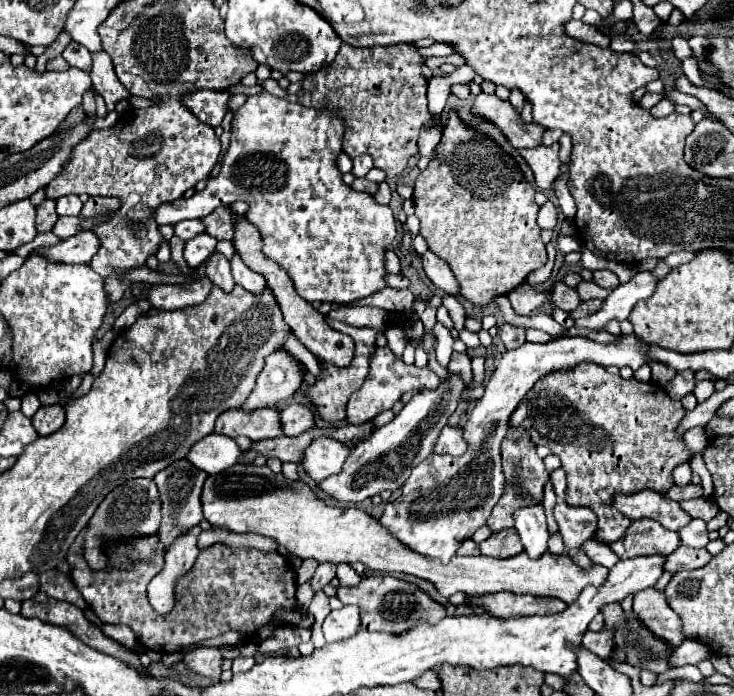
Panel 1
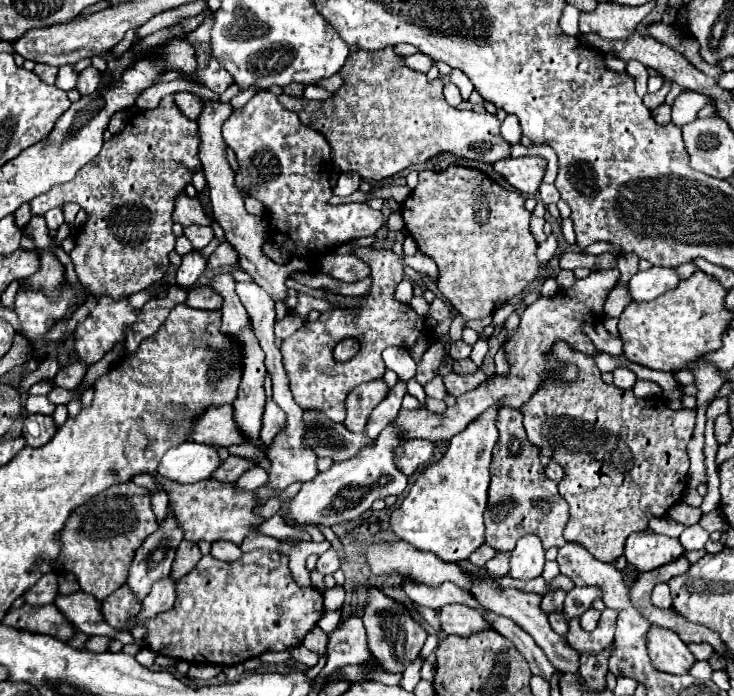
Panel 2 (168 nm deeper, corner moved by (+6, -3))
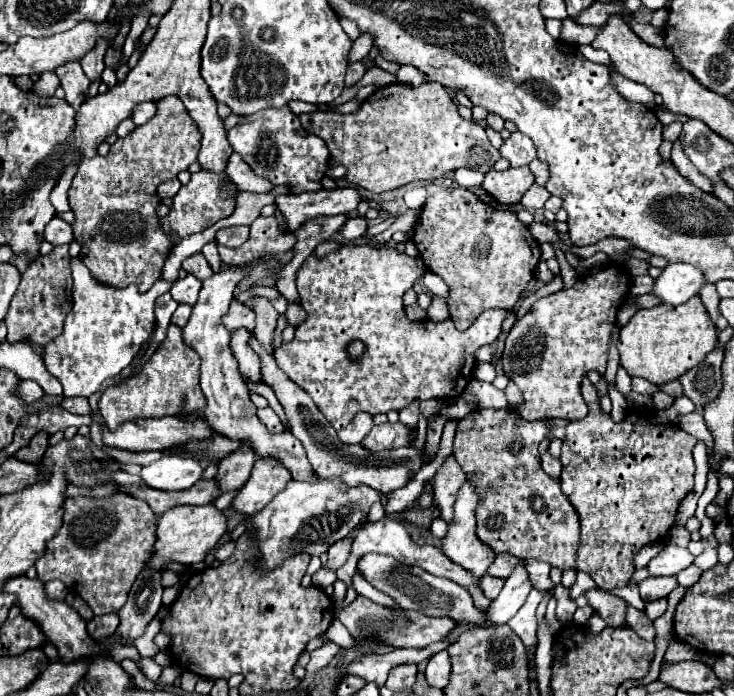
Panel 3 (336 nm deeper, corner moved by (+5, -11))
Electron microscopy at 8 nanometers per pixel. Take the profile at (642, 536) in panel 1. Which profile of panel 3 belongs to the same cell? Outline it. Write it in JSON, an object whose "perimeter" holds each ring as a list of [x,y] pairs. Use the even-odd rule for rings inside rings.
{"perimeter":[[[665,546],[651,562],[647,564],[649,576],[675,576],[677,572],[685,570],[693,564],[693,554],[687,548],[679,546]]]}

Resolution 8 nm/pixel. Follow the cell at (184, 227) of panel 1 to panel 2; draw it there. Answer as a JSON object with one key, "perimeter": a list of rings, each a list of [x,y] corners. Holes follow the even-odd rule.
{"perimeter":[[[188,226],[184,228],[184,236],[192,242],[196,250],[200,250],[214,238],[214,232],[210,226]]]}

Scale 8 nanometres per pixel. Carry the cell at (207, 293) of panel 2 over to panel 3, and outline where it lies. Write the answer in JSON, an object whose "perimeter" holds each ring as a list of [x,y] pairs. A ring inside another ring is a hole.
{"perimeter":[[[233,298],[227,314],[223,316],[223,324],[229,332],[237,328],[249,328],[249,332],[253,332],[253,312],[245,304],[237,302],[237,298]]]}

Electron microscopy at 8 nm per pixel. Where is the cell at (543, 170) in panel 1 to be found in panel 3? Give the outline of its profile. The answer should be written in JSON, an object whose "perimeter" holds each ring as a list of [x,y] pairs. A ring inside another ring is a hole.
{"perimeter":[[[529,166],[507,168],[505,172],[491,170],[485,174],[483,188],[501,204],[517,204],[521,196],[535,184],[535,176]]]}

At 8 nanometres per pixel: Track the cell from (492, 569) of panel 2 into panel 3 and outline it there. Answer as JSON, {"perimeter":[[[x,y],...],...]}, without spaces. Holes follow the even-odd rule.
{"perimeter":[[[485,574],[483,578],[481,578],[481,588],[483,588],[483,592],[485,592],[485,596],[489,596],[489,598],[495,598],[499,592],[501,592],[501,588],[503,588],[503,578],[493,578],[493,576],[489,576],[489,574]]]}

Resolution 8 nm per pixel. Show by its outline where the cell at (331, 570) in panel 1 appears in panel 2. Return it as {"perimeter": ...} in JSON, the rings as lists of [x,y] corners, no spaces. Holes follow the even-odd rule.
{"perimeter":[[[334,548],[326,550],[326,552],[318,558],[316,570],[318,570],[318,572],[322,572],[324,576],[326,576],[326,574],[334,574],[338,568],[340,568],[340,558],[338,558],[338,554],[336,554],[336,550],[334,550]]]}

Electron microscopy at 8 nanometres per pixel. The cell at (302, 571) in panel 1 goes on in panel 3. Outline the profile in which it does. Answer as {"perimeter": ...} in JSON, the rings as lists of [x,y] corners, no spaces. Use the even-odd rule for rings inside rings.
{"perimeter":[[[321,566],[321,568],[319,568],[311,578],[313,578],[313,584],[315,584],[315,586],[319,586],[319,588],[331,586],[331,584],[337,580],[335,572],[329,572],[329,570],[327,570],[327,568],[323,568],[323,566]]]}

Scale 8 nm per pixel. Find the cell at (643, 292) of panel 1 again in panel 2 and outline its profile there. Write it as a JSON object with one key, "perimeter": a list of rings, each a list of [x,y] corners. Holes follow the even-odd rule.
{"perimeter":[[[652,266],[646,272],[638,272],[632,276],[630,280],[630,294],[636,302],[644,302],[644,300],[654,300],[660,294],[676,288],[676,284],[680,282],[680,274],[674,268],[660,268],[660,266]]]}

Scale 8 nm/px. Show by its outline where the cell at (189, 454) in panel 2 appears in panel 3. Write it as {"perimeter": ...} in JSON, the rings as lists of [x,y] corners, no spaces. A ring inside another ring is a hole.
{"perimeter":[[[165,456],[141,470],[141,478],[149,488],[157,490],[185,490],[199,482],[203,466],[193,458]]]}

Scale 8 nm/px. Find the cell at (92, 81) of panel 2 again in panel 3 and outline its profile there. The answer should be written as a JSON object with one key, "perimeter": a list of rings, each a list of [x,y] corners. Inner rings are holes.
{"perimeter":[[[97,44],[97,48],[93,52],[89,52],[89,56],[85,56],[85,60],[79,60],[85,76],[91,80],[91,82],[97,82],[101,80],[101,72],[105,68],[103,64],[103,56],[105,56],[105,50],[109,48],[109,44]]]}

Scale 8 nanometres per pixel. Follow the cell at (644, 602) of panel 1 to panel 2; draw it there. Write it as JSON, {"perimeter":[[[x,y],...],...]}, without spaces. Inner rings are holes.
{"perimeter":[[[652,626],[648,632],[648,650],[654,668],[668,674],[688,674],[696,658],[676,632]]]}

